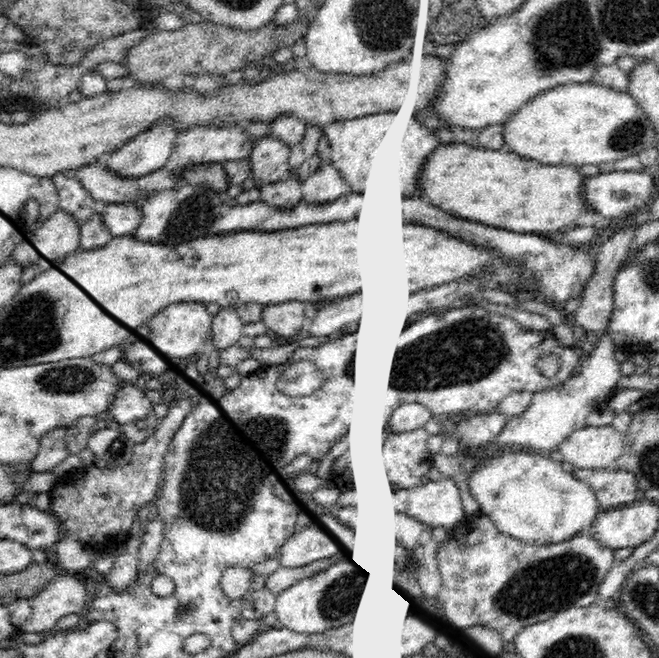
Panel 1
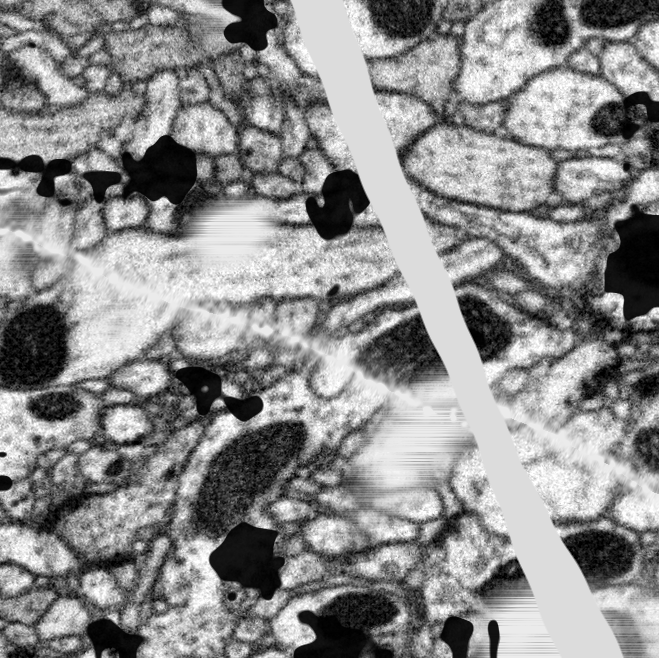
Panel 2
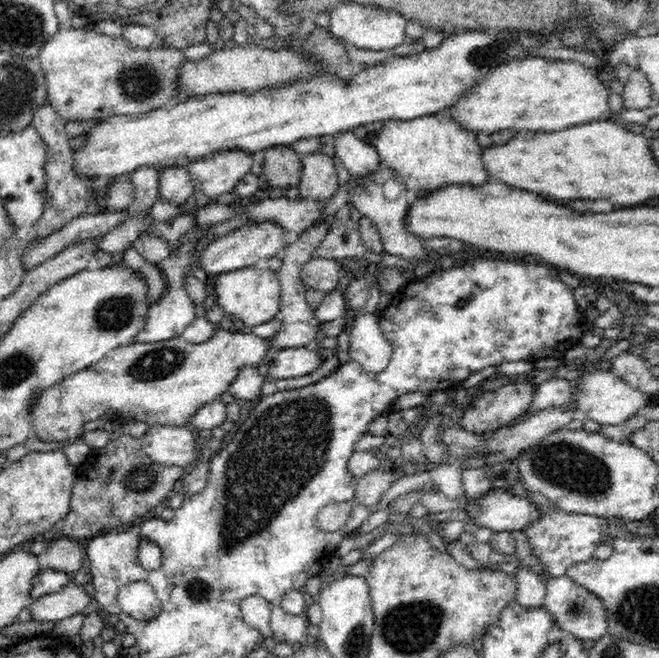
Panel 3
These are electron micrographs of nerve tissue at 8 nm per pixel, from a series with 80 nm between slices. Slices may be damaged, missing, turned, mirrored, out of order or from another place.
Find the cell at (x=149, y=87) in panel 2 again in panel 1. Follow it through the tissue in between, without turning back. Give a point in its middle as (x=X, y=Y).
(x=148, y=153)

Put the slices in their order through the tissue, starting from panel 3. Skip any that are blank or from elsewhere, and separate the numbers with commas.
3, 1, 2

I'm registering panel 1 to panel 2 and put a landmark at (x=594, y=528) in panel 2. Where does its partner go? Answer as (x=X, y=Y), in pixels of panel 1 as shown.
(x=563, y=547)

